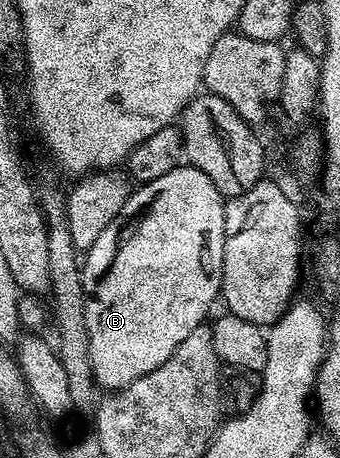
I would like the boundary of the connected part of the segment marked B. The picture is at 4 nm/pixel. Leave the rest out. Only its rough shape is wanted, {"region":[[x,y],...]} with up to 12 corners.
{"region":[[142,182],[84,251],[90,362],[116,392],[206,321],[226,199]]}

